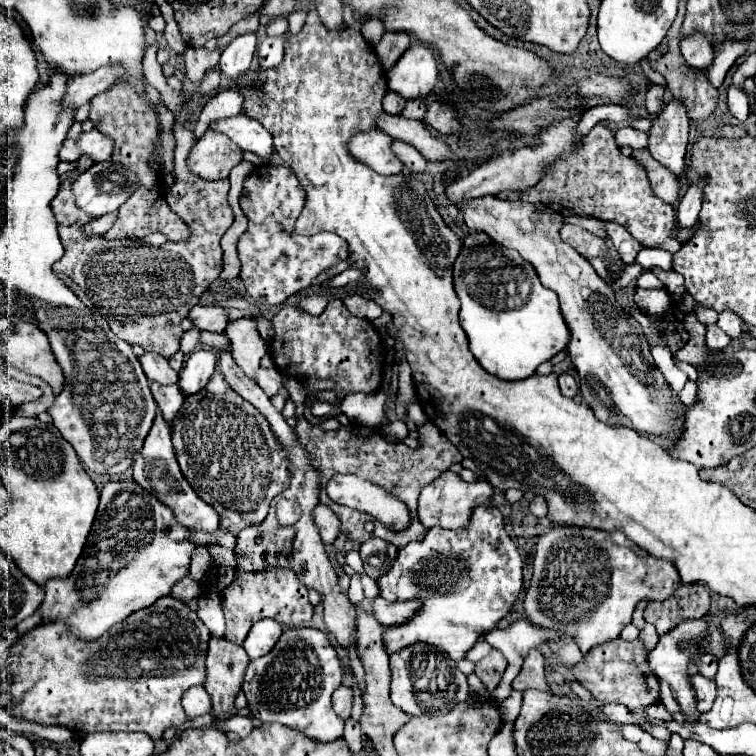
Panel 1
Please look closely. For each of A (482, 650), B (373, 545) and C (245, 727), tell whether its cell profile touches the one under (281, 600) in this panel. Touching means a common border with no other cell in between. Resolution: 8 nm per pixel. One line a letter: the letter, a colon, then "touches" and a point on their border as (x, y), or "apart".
A: apart
B: apart
C: apart

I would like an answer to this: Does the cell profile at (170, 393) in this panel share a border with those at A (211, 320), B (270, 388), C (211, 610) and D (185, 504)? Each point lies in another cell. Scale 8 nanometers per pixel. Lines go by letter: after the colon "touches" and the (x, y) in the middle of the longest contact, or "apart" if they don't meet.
A: apart
B: apart
C: apart
D: touches (164, 418)

